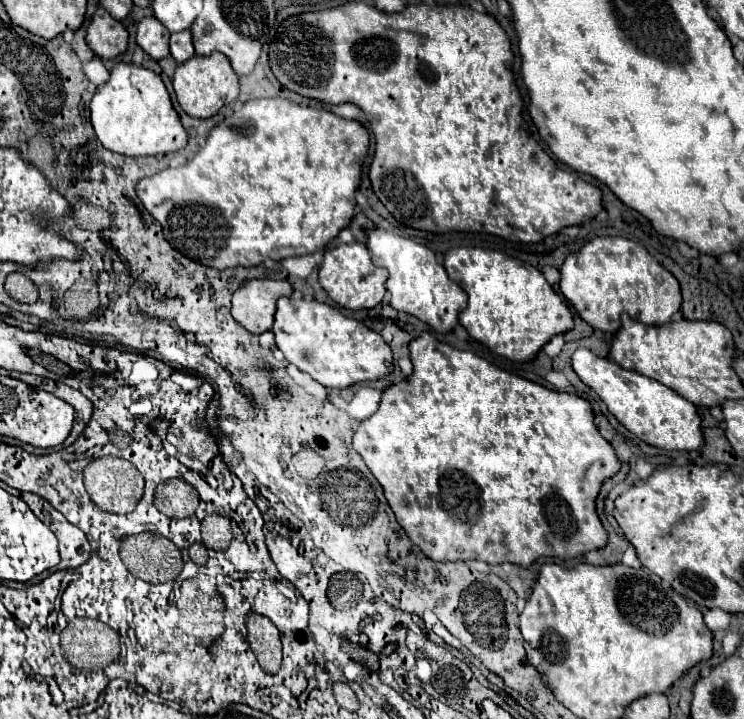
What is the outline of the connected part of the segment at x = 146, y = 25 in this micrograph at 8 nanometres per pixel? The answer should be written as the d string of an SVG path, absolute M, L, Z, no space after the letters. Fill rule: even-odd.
M144 17L138 23L136 41L154 61L160 61L170 55L170 47L168 47L170 33L168 33L168 29L164 29L164 25L160 21L156 21L156 17Z

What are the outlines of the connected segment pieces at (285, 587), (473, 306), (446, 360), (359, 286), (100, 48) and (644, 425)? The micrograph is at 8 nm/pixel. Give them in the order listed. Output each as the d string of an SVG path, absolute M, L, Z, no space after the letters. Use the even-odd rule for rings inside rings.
M284 579L279 580L264 580L262 589L256 591L256 595L250 595L230 611L230 619L232 613L236 619L244 619L250 612L266 615L278 627L282 642L282 637L288 637L288 629L284 629L288 621L308 621L308 603L294 585Z
M480 247L452 249L444 257L448 277L456 281L468 295L468 307L460 313L462 327L510 361L532 361L538 351L558 333L566 333L574 327L572 313L560 295L548 285L544 275L514 257L500 251Z
M428 333L414 339L410 343L410 359L414 365L414 373L402 385L394 385L384 391L380 401L380 409L366 421L360 423L358 431L354 433L354 449L366 461L370 473L378 479L384 489L384 495L396 515L396 521L402 525L406 535L414 545L422 549L422 553L432 561L484 561L490 565L496 563L514 563L520 567L530 567L538 557L556 557L556 559L574 559L582 553L602 549L608 543L608 533L596 515L596 497L600 487L606 479L614 477L622 461L618 459L614 447L600 435L594 425L594 411L588 401L578 395L550 391L542 385L526 381L518 375L498 369L496 365L488 363L486 359L476 357L470 351L456 351L448 345L434 341ZM410 385L414 391L406 391Z
M342 243L334 249L328 249L324 253L324 261L320 265L320 285L322 285L322 289L328 293L328 297L334 303L338 303L340 307L352 309L352 311L376 307L386 295L386 289L384 289L386 279L388 279L386 269L376 267L370 261L370 251L362 243L350 243L350 245Z
M98 7L88 27L86 43L100 59L114 59L126 51L128 31L104 7Z
M578 349L572 355L572 367L578 377L606 403L608 411L644 443L670 451L696 451L704 445L696 407L676 391L660 385L654 379L626 371L612 359L598 357L588 349Z

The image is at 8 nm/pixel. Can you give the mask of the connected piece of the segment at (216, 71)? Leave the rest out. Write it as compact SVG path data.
M212 53L208 57L194 55L190 61L178 65L172 83L174 83L174 91L176 91L176 99L178 99L180 107L190 117L198 117L198 119L208 119L208 117L216 115L220 111L220 107L234 101L240 93L238 75L230 67L228 57L224 57L222 53Z

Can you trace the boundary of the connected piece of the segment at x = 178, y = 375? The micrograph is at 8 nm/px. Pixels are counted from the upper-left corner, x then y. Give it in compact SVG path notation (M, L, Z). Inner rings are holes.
M173 371L171 378L172 380L179 385L181 385L182 389L186 392L190 392L191 390L195 388L199 388L202 386L203 381L200 378L191 378L191 377L197 377L189 373L180 372L180 371Z

